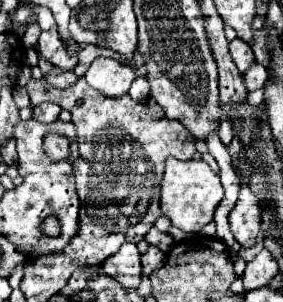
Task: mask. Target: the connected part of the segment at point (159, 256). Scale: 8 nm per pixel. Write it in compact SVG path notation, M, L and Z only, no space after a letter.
M151 246L151 248L147 250L147 254L141 256L141 264L143 264L143 274L145 274L145 276L151 276L151 274L155 272L155 268L159 270L159 266L165 264L165 254L163 254L159 248Z

